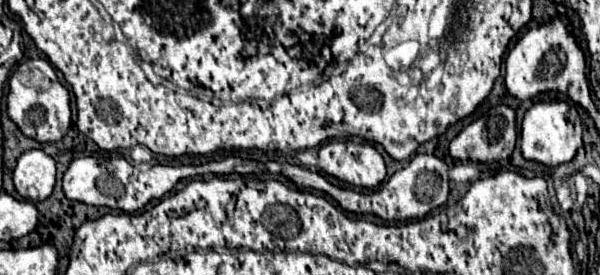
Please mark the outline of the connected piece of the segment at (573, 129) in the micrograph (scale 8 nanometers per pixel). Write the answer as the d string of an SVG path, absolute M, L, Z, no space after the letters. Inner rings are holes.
M549 101L549 103L535 103L523 117L521 123L521 153L527 161L535 161L547 167L557 167L569 163L577 149L583 145L581 141L581 119L573 105L563 101Z

